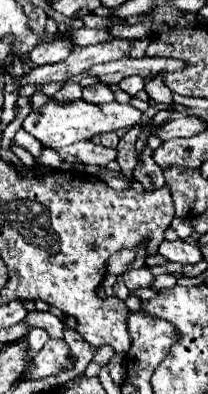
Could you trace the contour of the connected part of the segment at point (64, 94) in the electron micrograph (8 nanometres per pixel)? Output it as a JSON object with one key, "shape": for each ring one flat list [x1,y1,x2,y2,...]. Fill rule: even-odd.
{"shape":[[76,82,64,84,64,86,52,96,52,100,60,102,60,104,72,104,72,100,80,100,80,98,82,98,82,88,80,88,80,84,76,84]]}

